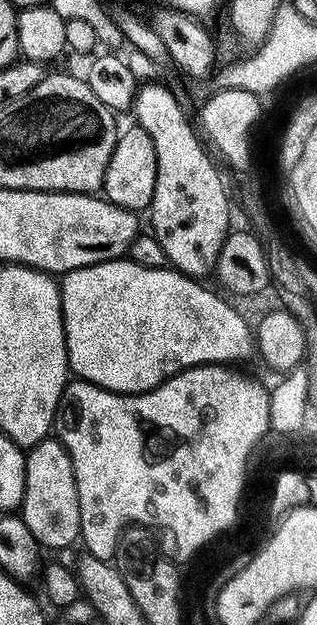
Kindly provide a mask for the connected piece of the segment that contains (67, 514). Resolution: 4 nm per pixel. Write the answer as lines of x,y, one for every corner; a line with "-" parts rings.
55,437
39,441
25,456
25,488
19,508
21,520
35,533
42,548
69,547
81,538
79,489
75,489
75,469
67,449

